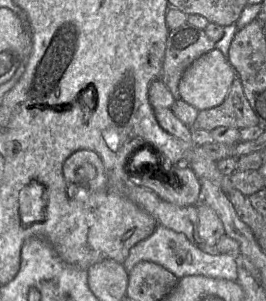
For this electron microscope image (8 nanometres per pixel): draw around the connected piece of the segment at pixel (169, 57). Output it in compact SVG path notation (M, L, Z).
M188 23L170 30L159 79L167 86L175 100L180 99L179 82L185 70L199 57L215 49L204 29Z

